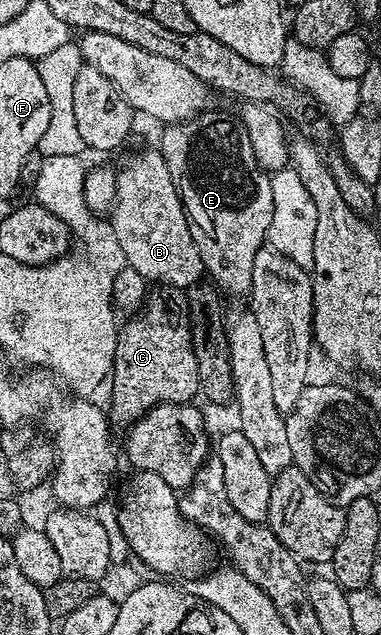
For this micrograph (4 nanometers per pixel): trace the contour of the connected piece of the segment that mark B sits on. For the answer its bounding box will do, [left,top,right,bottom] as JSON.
[109,148,204,288]

